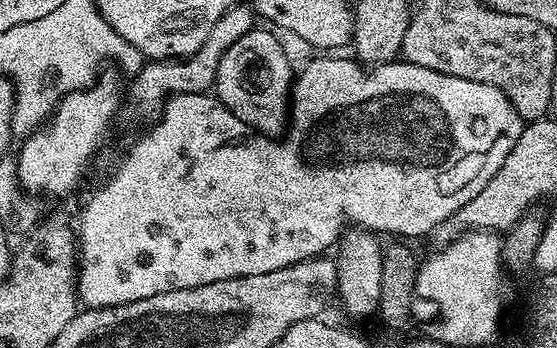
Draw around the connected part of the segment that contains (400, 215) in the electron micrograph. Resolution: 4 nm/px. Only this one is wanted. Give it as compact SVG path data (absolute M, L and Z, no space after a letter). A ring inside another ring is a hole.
M322 54L319 60L314 60L311 64L306 64L302 68L302 73L297 73L296 79L292 84L292 103L288 113L288 131L281 138L271 139L271 137L263 136L261 132L255 132L249 128L244 122L240 122L240 118L236 118L236 114L232 114L232 110L225 108L217 96L201 92L200 94L180 94L179 96L171 97L166 102L165 108L162 110L161 116L158 117L154 128L151 132L146 132L142 136L142 140L138 140L126 152L126 157L118 164L118 169L110 176L110 181L103 188L98 188L90 196L90 201L82 208L82 221L76 224L76 239L80 245L80 267L76 277L76 287L78 289L79 301L86 308L111 308L112 306L124 306L128 302L140 302L144 298L152 298L156 294L164 294L172 290L184 290L185 288L195 288L196 286L204 286L212 282L220 282L221 280L231 280L232 278L240 278L241 276L251 276L252 274L268 274L272 270L280 270L281 268L291 268L292 265L298 264L301 260L312 260L321 257L323 254L335 247L338 241L342 239L343 232L346 231L349 224L359 228L367 229L375 234L383 234L382 232L391 232L394 238L410 238L406 236L427 236L433 233L438 225L445 222L450 216L456 214L456 210L460 210L466 203L471 202L472 198L476 198L483 190L484 186L491 182L493 175L500 170L500 166L504 163L504 158L507 158L511 153L512 148L516 146L517 139L520 138L524 127L522 115L514 108L514 103L496 86L488 86L484 82L472 82L468 78L456 78L448 74L440 74L436 70L428 70L424 66L416 66L415 64L407 64L405 62L391 62L389 64L376 64L373 66L363 66L358 63L357 59L349 58L350 60L337 60L337 55Z

